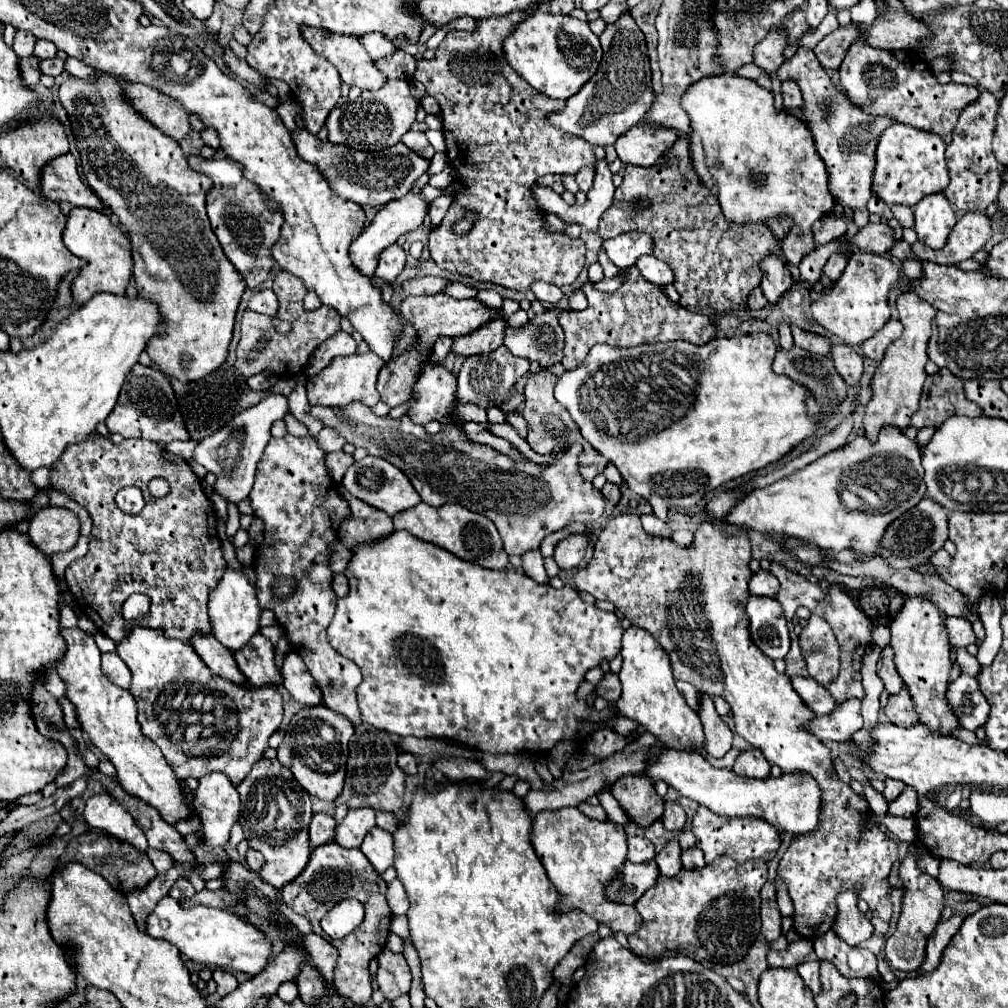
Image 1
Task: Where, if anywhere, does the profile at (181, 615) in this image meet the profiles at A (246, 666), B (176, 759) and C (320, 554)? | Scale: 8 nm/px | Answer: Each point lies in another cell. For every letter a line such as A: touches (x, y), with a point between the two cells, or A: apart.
A: apart
B: touches (158, 630)
C: apart

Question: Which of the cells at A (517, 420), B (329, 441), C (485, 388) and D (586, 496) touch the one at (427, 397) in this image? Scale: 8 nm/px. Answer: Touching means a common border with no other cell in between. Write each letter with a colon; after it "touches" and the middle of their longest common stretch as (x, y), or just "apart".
A: apart
B: apart
C: touches (456, 387)
D: touches (413, 420)

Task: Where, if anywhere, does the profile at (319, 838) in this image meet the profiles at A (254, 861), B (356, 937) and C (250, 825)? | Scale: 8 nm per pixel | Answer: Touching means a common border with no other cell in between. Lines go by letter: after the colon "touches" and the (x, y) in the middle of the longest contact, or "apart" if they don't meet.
A: apart
B: touches (322, 844)
C: touches (308, 832)

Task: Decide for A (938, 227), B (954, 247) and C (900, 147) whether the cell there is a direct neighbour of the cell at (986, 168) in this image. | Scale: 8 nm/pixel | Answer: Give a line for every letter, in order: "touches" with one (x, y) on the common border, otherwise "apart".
A: touches (950, 202)
B: touches (973, 211)
C: touches (946, 168)

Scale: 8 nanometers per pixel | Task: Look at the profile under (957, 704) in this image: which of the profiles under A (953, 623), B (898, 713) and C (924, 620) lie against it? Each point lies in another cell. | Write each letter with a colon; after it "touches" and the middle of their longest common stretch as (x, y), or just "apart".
A: apart
B: apart
C: touches (950, 707)

